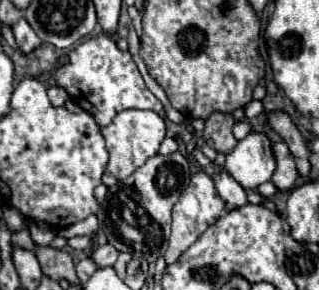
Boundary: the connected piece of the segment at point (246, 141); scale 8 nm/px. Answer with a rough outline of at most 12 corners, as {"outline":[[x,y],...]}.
{"outline":[[259,132],[227,154],[225,170],[245,190],[269,182],[275,156]]}

